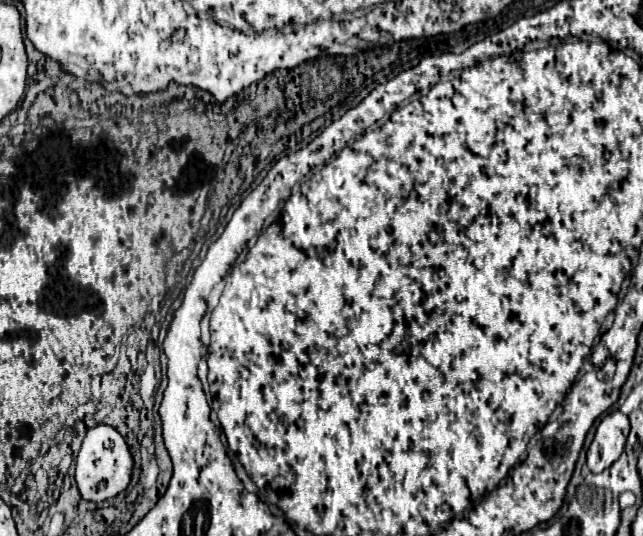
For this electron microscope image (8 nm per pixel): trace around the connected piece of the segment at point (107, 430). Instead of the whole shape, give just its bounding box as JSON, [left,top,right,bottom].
[76,424,134,502]

